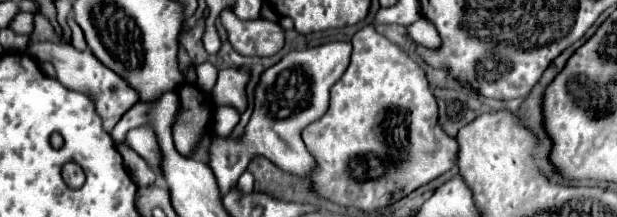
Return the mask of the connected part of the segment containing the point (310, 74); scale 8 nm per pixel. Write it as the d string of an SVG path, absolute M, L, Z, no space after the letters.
M328 42L314 48L294 50L262 74L256 86L254 112L244 128L244 134L240 138L220 138L210 132L208 152L222 194L226 194L226 190L238 182L240 174L256 156L266 156L280 170L298 178L308 178L314 172L316 160L306 150L300 130L318 120L328 110L330 88L348 68L350 54L350 42Z

